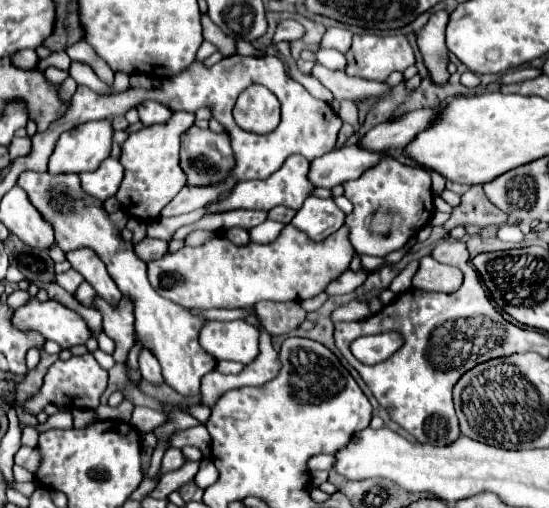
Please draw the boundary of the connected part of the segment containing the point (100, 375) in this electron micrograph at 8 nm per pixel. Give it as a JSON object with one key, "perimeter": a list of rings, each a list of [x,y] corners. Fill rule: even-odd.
{"perimeter":[[[87,352],[83,356],[73,356],[71,360],[57,360],[49,368],[41,390],[37,392],[37,396],[33,396],[25,404],[25,408],[29,412],[33,412],[33,414],[39,414],[47,404],[57,404],[57,406],[61,404],[67,410],[73,410],[73,408],[97,408],[99,398],[105,392],[105,388],[107,388],[107,370],[103,370],[97,364],[97,360],[93,358],[93,354]]]}

